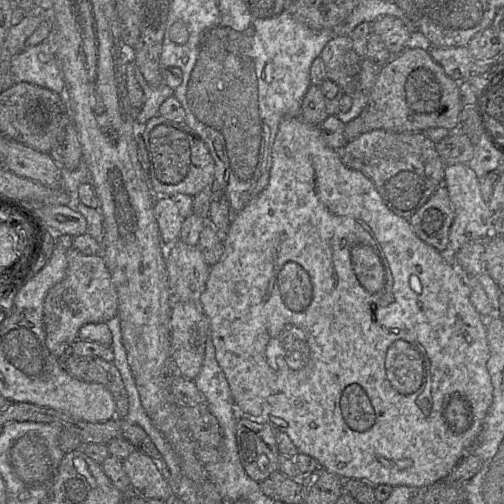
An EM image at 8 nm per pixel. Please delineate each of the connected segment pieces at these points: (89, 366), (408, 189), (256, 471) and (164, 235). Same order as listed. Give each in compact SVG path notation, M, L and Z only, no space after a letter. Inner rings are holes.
M69 356L64 369L73 378L105 386L112 394L116 412L115 417L125 419L128 413L128 396L120 372L112 362L106 362L97 356Z
M373 130L348 142L340 150L343 163L367 176L387 207L396 215L409 219L444 183L446 164L440 158L435 143L422 132L396 133Z
M239 415L236 424L236 444L240 462L247 475L260 483L278 471L276 431L266 423Z
M166 196L156 199L153 212L161 239L166 245L174 244L179 239L184 218L179 214L173 198Z

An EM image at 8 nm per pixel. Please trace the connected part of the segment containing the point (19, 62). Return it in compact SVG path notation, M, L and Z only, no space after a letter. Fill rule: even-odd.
M49 42L29 47L14 56L11 75L15 83L25 82L56 93L64 90L64 78Z

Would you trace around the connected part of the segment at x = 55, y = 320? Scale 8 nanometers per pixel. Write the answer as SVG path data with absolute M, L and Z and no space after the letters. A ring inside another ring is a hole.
M71 247L66 251L65 277L47 293L43 304L46 346L56 357L78 339L79 329L88 323L106 323L117 314L118 297L101 253L85 255Z

